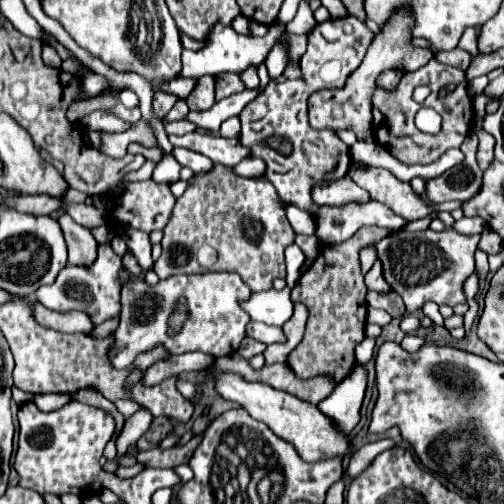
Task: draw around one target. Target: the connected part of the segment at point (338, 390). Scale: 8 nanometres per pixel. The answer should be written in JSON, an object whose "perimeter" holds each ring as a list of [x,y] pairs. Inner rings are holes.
{"perimeter":[[[356,364],[352,374],[338,382],[328,398],[324,398],[318,408],[324,416],[328,416],[344,436],[348,436],[356,424],[360,422],[360,406],[364,400],[366,390],[366,370],[364,366]]]}

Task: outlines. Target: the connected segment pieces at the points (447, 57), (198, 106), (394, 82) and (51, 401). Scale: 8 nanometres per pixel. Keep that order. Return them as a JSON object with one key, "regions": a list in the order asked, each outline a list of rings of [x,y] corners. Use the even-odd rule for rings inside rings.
{"regions":[[[[456,48],[456,50],[452,50],[452,52],[440,52],[440,54],[436,54],[434,58],[436,58],[438,62],[442,62],[442,64],[456,66],[456,68],[460,68],[460,70],[468,70],[468,66],[470,66],[470,62],[472,62],[472,54],[460,50],[460,48]]],[[[214,76],[198,78],[194,90],[186,98],[190,110],[208,110],[214,104]]],[[[400,68],[386,70],[386,72],[382,72],[382,74],[378,76],[376,86],[378,86],[378,88],[382,88],[382,90],[386,90],[386,92],[394,92],[394,90],[398,88],[398,84],[400,84],[400,78],[402,78],[402,76],[404,76],[404,70],[400,70]]],[[[38,394],[34,396],[34,404],[38,410],[42,412],[54,412],[58,408],[62,408],[66,402],[70,402],[72,398],[68,394]]]]}

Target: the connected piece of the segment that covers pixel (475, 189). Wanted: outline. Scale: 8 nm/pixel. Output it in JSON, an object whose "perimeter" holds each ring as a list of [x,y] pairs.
{"perimeter":[[[470,132],[466,136],[464,146],[466,146],[466,158],[458,168],[444,172],[440,178],[436,178],[438,182],[428,180],[426,194],[428,194],[430,202],[434,202],[434,204],[440,204],[446,200],[460,200],[462,202],[462,200],[474,198],[482,190],[482,176],[480,174],[484,174],[484,172],[476,162],[476,150],[478,150],[476,132]]]}

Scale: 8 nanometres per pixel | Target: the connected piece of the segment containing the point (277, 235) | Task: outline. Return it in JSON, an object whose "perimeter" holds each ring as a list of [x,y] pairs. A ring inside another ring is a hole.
{"perimeter":[[[214,164],[212,170],[194,174],[188,180],[186,192],[176,200],[174,210],[170,214],[168,224],[164,226],[162,238],[162,256],[154,262],[154,272],[160,278],[168,278],[172,274],[196,274],[204,270],[236,270],[254,292],[268,290],[274,278],[286,278],[286,262],[284,250],[286,246],[294,244],[296,232],[286,218],[286,204],[280,200],[272,182],[266,176],[260,178],[242,178],[234,174],[232,168]],[[200,246],[212,246],[218,252],[216,262],[210,268],[200,266],[198,250]]]}

